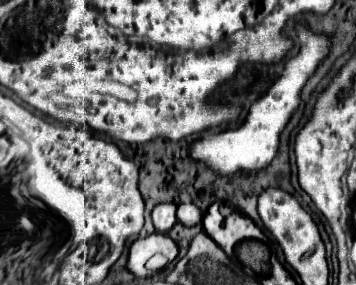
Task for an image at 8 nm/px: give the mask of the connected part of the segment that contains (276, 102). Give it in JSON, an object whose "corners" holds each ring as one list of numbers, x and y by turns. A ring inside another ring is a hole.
{"corners":[[298,26,298,40,300,40,300,52,292,60,286,62,284,74,274,80,272,88,262,96,258,102,250,106,246,122,236,128,236,130,226,130,220,134,212,134,208,138,202,138,192,144,192,158,206,162,210,168,218,170,220,174,236,174,238,170,258,170,264,168,272,162,278,150,280,142,280,132,284,130,288,118,300,104,300,90,304,82,314,74,318,64,324,60,328,54,328,38,326,36,316,36,310,32,306,26]]}

